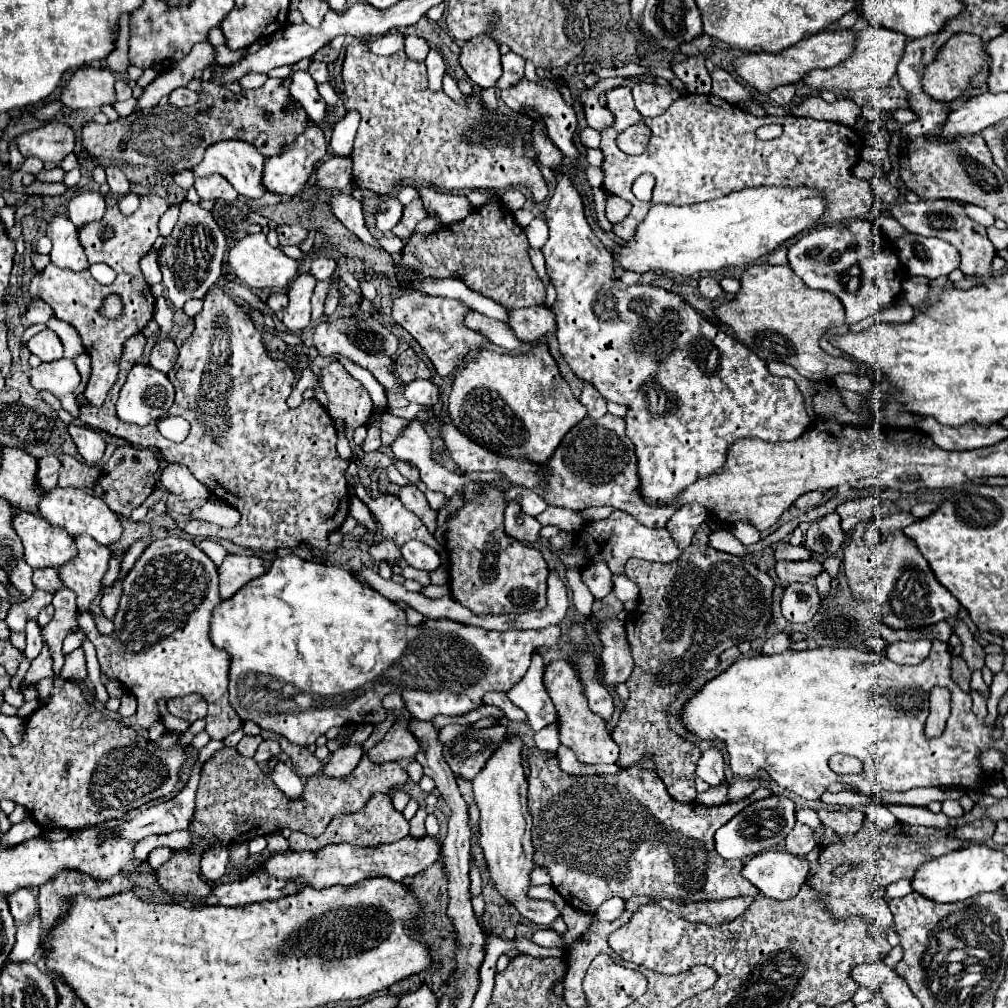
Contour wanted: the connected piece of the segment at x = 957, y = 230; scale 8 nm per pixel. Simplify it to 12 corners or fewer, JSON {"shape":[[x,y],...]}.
{"shape":[[949,199],[886,204],[915,235],[955,245],[967,277],[993,275],[985,227]]}

